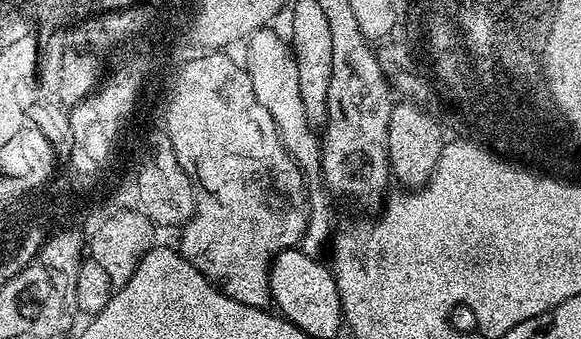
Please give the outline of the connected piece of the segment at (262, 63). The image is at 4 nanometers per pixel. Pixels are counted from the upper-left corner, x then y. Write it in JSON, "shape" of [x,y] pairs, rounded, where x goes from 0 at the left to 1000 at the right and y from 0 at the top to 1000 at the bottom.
{"shape":[[[466,80],[444,86],[430,103],[418,186],[432,227],[441,286],[460,322],[460,333],[466,333],[466,357],[473,357],[480,381],[480,404],[494,451],[515,487],[520,516],[546,522],[552,510],[552,413],[547,389],[528,357],[528,333],[522,322],[515,254],[515,227],[522,209],[497,139],[501,133],[468,86]]]}

